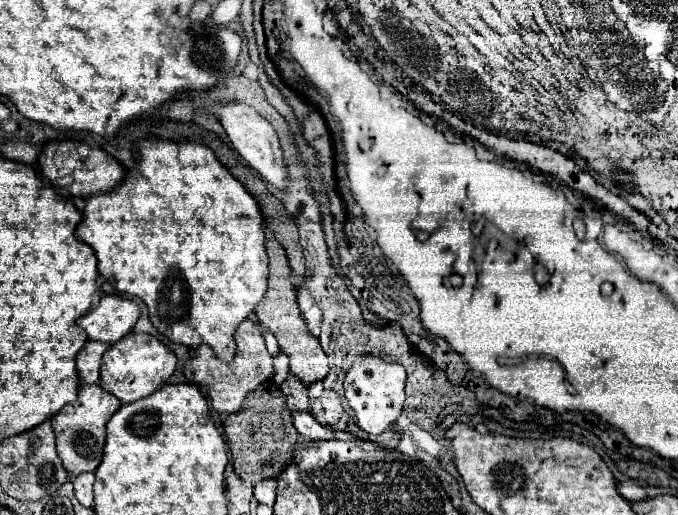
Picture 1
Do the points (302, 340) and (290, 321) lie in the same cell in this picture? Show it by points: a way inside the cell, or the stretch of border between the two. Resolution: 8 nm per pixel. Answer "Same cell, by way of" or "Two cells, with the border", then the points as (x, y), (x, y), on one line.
Same cell, by way of (296, 331)

